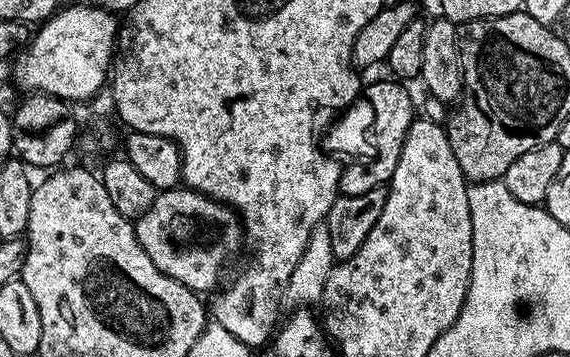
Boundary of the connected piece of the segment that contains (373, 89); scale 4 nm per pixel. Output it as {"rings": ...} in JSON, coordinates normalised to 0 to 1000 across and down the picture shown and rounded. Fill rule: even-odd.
{"rings":[[[691,218],[677,221],[658,224],[640,246],[640,277],[653,291],[658,311],[654,384],[660,431],[642,457],[616,454],[604,468],[595,501],[595,532],[600,546],[640,543],[640,532],[674,524],[684,507],[689,476],[696,465],[696,443],[704,443],[704,409],[718,375],[718,353],[732,333],[728,291],[721,283],[719,263],[707,249],[712,244]]]}

